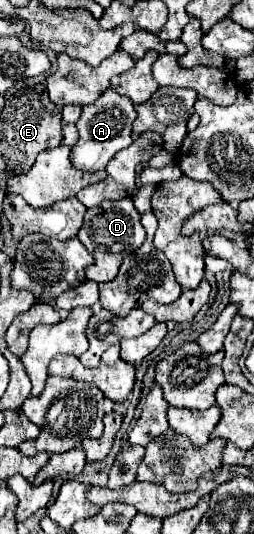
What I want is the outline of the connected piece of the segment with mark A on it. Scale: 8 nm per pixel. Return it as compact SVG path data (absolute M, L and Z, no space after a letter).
M107 89L93 105L87 105L77 119L77 129L79 129L79 141L71 149L71 161L77 169L81 171L101 171L107 167L107 163L125 147L133 143L131 139L131 123L135 121L137 113L133 109L133 103L115 93L113 89Z

